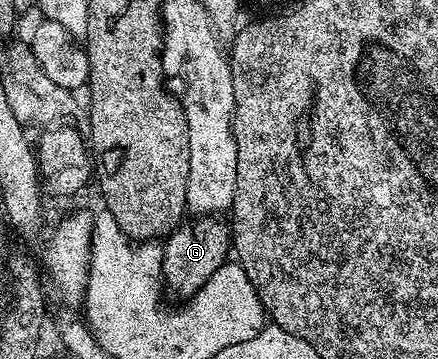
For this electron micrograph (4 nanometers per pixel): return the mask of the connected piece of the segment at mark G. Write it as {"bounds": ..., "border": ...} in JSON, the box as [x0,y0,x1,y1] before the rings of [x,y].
{"bounds":[162,216,232,300],"border":[[[198,216],[194,223],[183,224],[165,239],[162,246],[162,280],[167,291],[170,290],[185,300],[193,296],[221,266],[225,266],[232,250],[232,230],[222,223],[218,216]]]}

